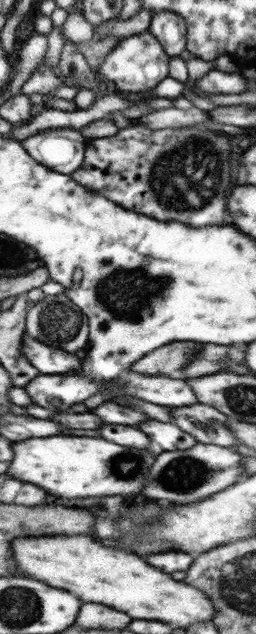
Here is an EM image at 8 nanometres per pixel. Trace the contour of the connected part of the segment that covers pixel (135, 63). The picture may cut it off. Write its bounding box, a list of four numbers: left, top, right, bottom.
[99,29,168,92]

